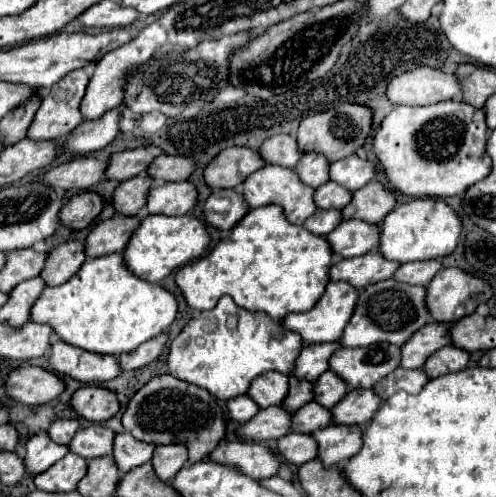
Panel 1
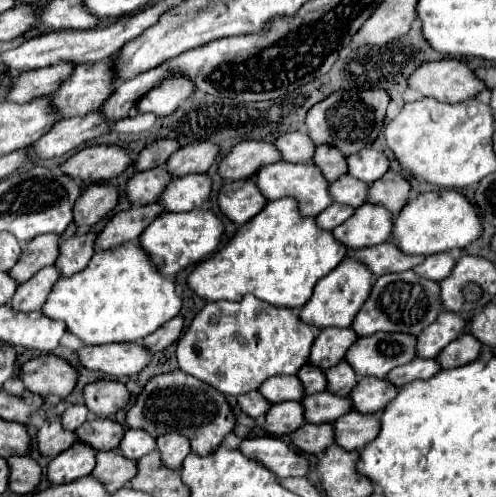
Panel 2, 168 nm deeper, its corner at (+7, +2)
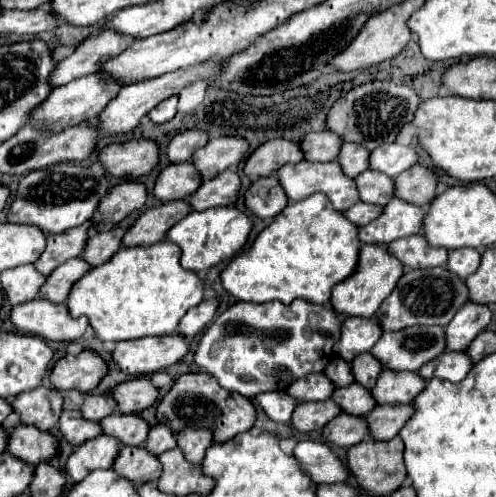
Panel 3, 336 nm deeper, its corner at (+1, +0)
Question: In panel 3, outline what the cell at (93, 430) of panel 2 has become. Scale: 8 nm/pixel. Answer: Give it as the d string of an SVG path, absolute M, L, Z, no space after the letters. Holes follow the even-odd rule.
M111 414L103 418L101 430L105 436L117 438L123 446L141 446L147 438L149 426L135 414Z

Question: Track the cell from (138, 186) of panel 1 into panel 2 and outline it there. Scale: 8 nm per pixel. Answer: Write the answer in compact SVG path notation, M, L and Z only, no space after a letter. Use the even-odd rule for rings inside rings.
M151 168L151 170L143 170L137 172L129 182L127 182L127 198L133 206L143 206L143 204L151 204L157 202L161 192L165 190L165 186L173 180L173 176L163 168Z

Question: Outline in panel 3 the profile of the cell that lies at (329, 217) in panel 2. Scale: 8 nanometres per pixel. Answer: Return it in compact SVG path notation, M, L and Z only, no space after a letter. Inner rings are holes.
M357 202L353 208L345 210L343 216L345 216L349 222L353 222L355 226L365 226L365 224L369 224L371 220L375 220L375 218L379 216L381 210L383 210L381 206L365 204L365 202Z

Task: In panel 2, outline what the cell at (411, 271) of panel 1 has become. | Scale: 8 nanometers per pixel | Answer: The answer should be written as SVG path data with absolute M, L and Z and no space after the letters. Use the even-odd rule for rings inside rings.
M441 252L441 254L433 254L433 256L425 258L425 262L419 264L419 266L415 266L413 270L415 270L417 274L421 274L423 278L441 282L441 280L445 280L445 278L451 274L455 262L457 262L457 260L455 260L449 252Z

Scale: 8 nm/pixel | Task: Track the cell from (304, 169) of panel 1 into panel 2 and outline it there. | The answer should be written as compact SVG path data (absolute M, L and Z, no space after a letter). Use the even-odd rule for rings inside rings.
M317 146L313 162L321 168L329 182L335 182L339 176L347 174L347 160L335 146Z

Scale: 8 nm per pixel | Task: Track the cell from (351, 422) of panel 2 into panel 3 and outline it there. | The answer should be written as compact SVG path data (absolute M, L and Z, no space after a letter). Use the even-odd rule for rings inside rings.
M395 404L395 406L375 406L365 422L369 426L369 438L373 440L391 440L403 428L405 420L411 416L411 404Z

